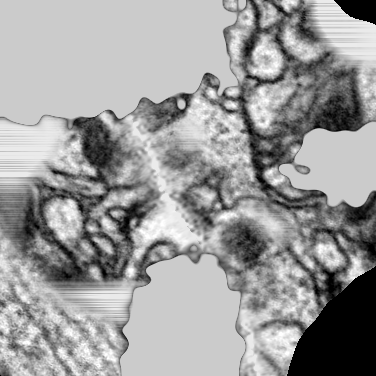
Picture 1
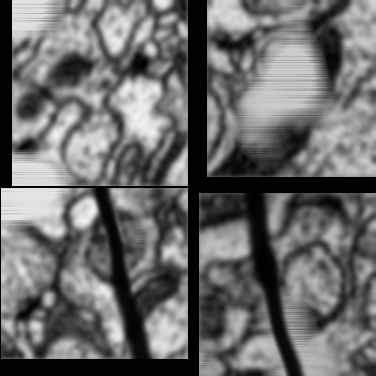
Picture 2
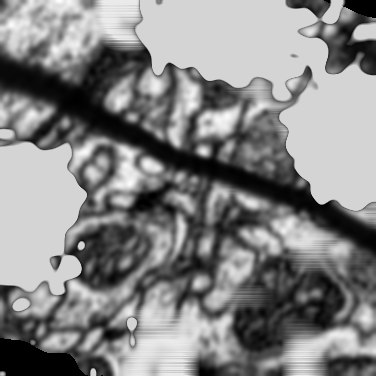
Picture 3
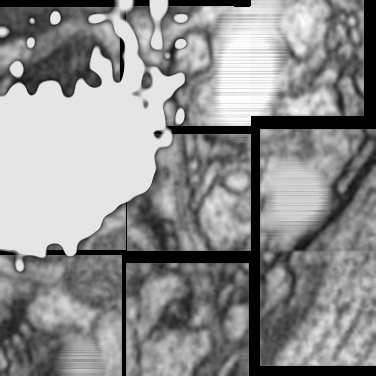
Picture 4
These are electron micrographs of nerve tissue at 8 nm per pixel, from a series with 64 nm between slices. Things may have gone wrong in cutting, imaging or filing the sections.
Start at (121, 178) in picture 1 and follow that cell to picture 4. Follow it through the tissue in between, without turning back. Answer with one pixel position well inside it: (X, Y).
(155, 293)

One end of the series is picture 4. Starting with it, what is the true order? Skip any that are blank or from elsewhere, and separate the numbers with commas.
4, 3, 2, 1

